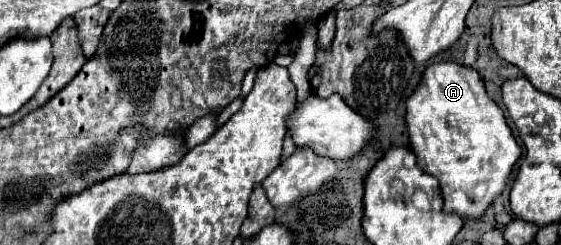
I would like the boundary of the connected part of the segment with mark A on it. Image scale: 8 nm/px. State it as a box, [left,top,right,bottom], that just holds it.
[405,60,521,218]

